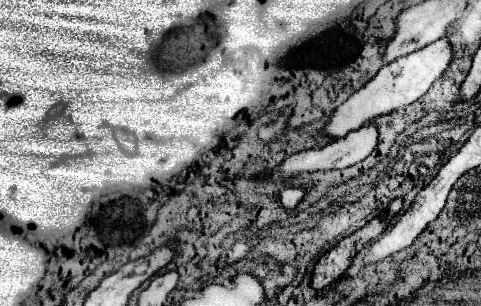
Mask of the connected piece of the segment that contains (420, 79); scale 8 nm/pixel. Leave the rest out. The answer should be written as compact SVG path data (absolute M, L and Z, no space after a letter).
M442 37L442 39L422 47L420 51L414 51L412 55L404 55L404 57L384 65L372 81L368 81L362 89L358 89L354 95L350 95L348 101L342 103L334 111L332 119L326 125L328 137L330 139L340 139L342 135L362 127L362 123L370 123L376 117L388 115L388 113L392 113L400 107L406 107L406 105L418 101L432 87L432 83L436 79L440 79L440 75L448 69L452 57L454 57L452 45L446 37Z

